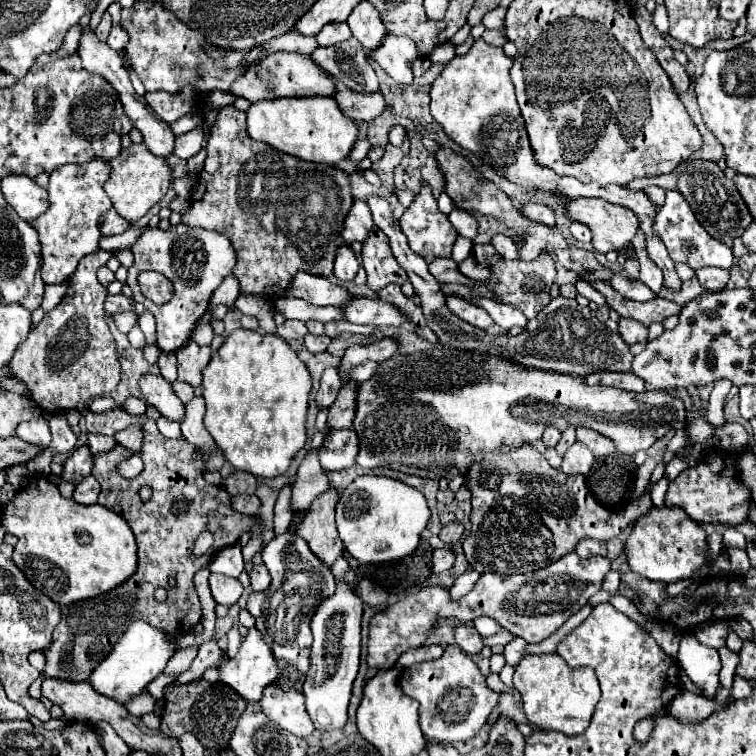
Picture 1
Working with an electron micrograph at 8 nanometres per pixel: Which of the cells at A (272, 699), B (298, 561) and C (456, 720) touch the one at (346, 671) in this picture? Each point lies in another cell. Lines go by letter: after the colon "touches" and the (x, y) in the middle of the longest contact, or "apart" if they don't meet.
A: touches (306, 711)
B: touches (311, 635)
C: apart

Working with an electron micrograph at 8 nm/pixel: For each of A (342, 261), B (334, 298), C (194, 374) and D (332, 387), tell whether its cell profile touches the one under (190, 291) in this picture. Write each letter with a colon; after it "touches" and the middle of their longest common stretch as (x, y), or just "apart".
A: apart
B: apart
C: touches (182, 346)
D: apart

